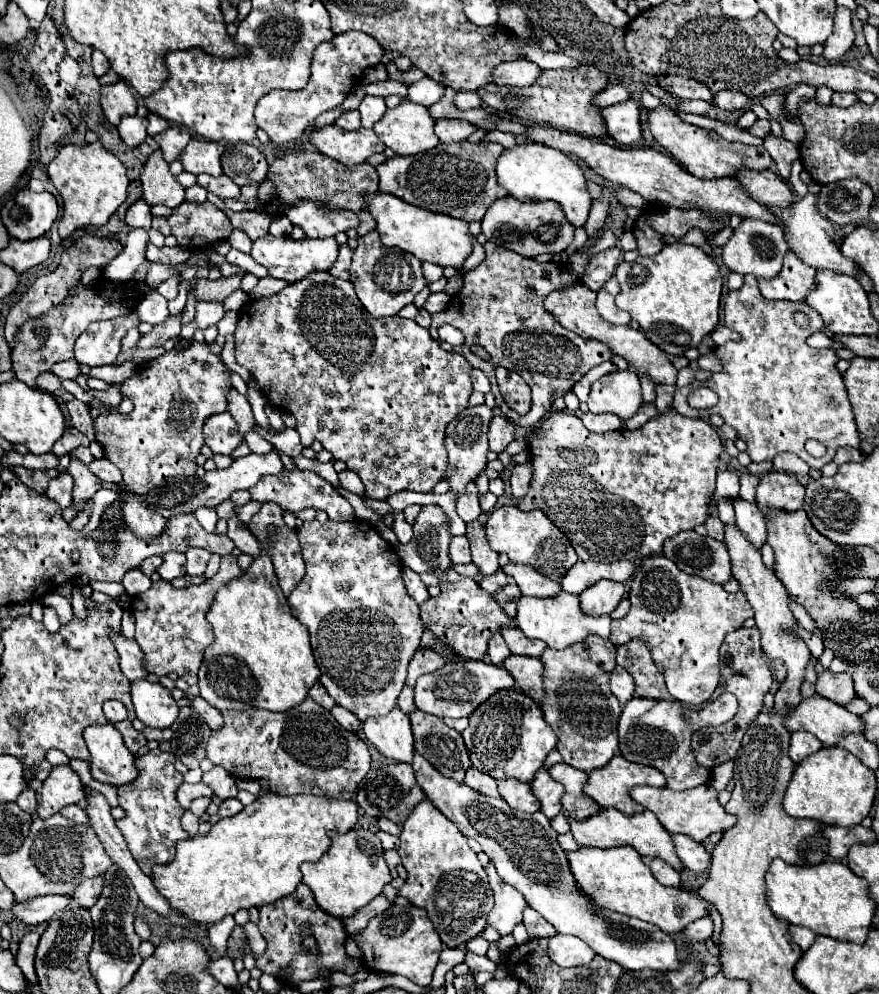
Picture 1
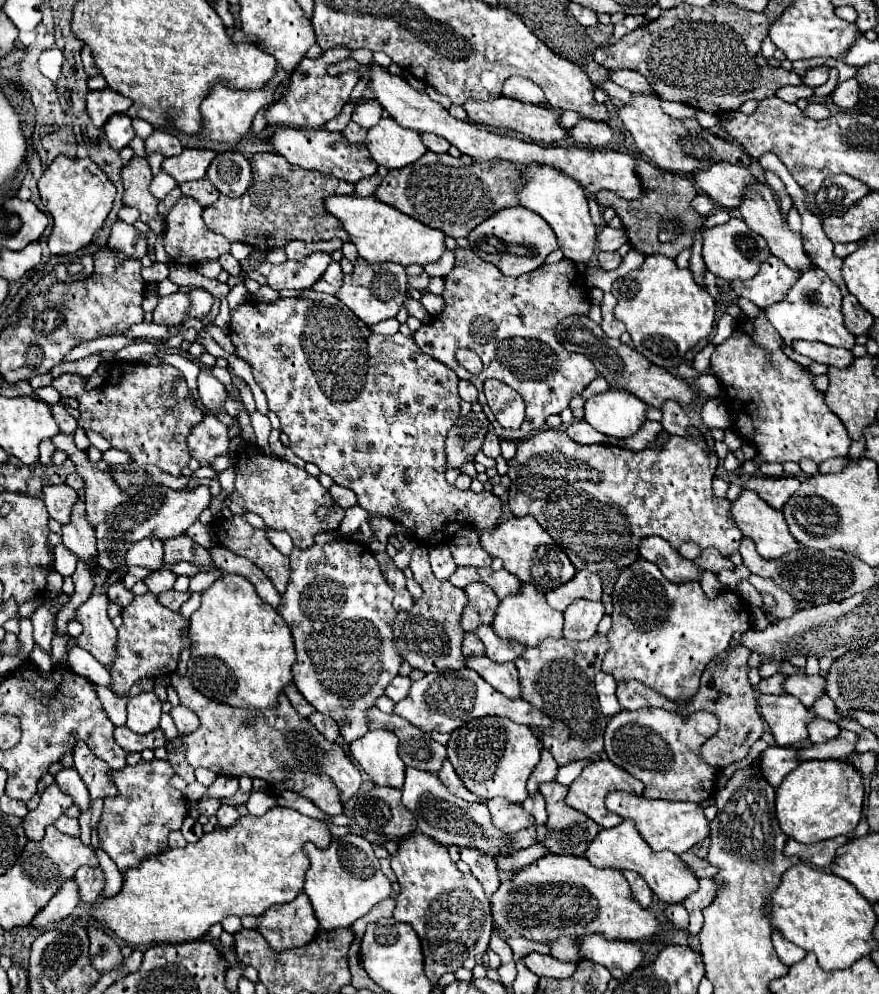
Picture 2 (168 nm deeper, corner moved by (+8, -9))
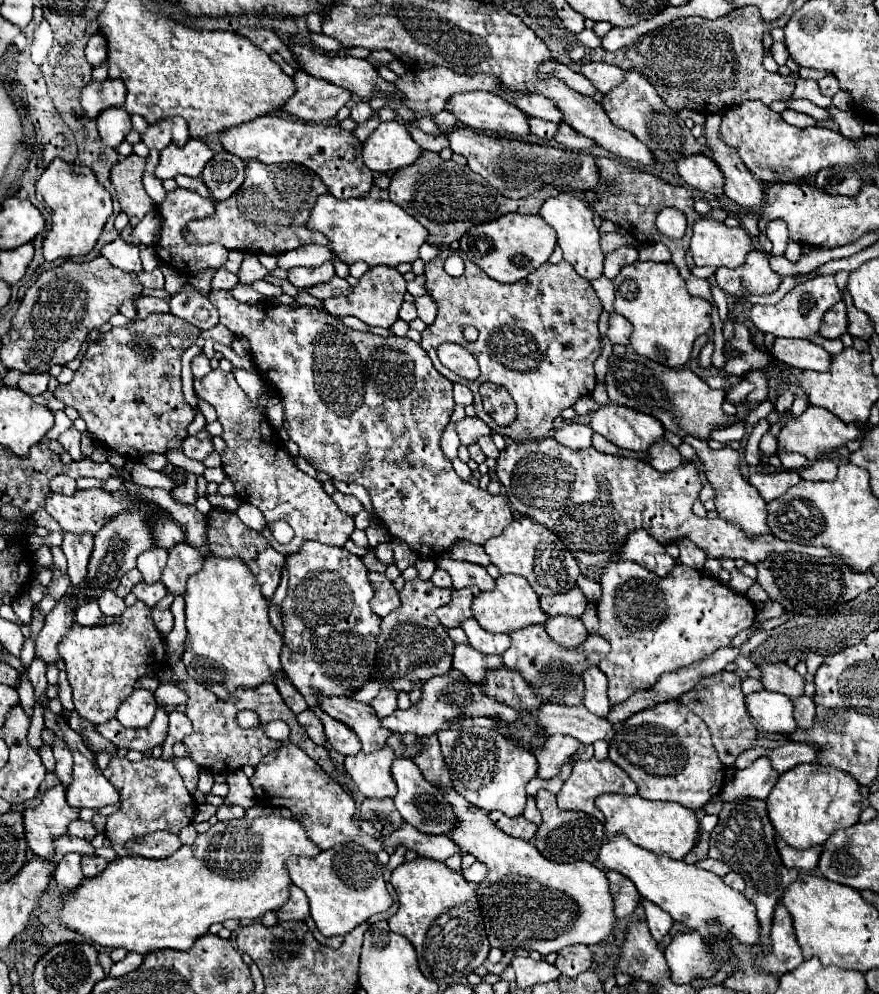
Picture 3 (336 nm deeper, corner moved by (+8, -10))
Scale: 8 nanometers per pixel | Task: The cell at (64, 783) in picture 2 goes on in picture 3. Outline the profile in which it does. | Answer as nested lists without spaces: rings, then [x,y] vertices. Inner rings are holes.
[[[55,740],[53,756],[57,760],[57,768],[55,768],[57,778],[61,780],[61,784],[69,784],[69,776],[73,776],[73,756],[63,740]]]

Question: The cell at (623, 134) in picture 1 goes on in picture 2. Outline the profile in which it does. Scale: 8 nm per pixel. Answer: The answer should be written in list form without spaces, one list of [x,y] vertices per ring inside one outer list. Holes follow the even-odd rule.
[[[581,119],[573,129],[569,129],[569,137],[575,143],[587,145],[587,147],[603,147],[611,141],[613,133],[611,133],[611,127],[605,123],[589,123]]]

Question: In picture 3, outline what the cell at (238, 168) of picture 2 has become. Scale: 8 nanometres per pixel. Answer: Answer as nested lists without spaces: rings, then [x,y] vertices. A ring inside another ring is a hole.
[[[217,152],[201,172],[203,182],[213,194],[213,200],[227,200],[243,184],[245,162],[229,152]]]

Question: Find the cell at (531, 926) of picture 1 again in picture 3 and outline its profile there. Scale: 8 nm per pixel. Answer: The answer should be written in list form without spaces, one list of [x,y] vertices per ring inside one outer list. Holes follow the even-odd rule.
[[[573,944],[571,948],[565,948],[559,952],[555,966],[565,976],[579,976],[581,972],[589,970],[593,964],[593,952],[585,944]]]

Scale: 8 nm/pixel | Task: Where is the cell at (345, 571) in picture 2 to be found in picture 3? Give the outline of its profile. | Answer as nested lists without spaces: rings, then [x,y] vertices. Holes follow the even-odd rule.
[[[305,542],[299,552],[289,554],[287,570],[289,592],[281,604],[285,628],[285,648],[281,652],[283,672],[303,694],[309,710],[317,712],[325,724],[329,744],[343,756],[357,754],[361,750],[357,734],[319,708],[319,700],[335,696],[351,698],[359,688],[373,682],[377,672],[375,658],[381,616],[371,612],[373,584],[369,584],[369,572],[359,556],[321,542]]]

